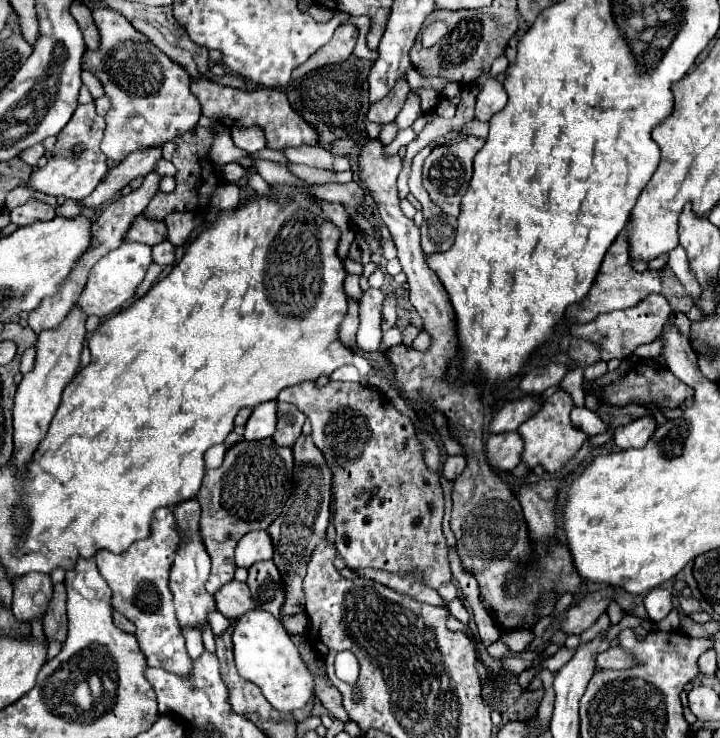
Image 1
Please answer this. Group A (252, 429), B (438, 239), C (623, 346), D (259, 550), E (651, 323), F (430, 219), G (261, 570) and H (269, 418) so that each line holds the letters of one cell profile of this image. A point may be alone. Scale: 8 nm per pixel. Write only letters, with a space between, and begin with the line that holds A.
A H
B F
C E
D
G

